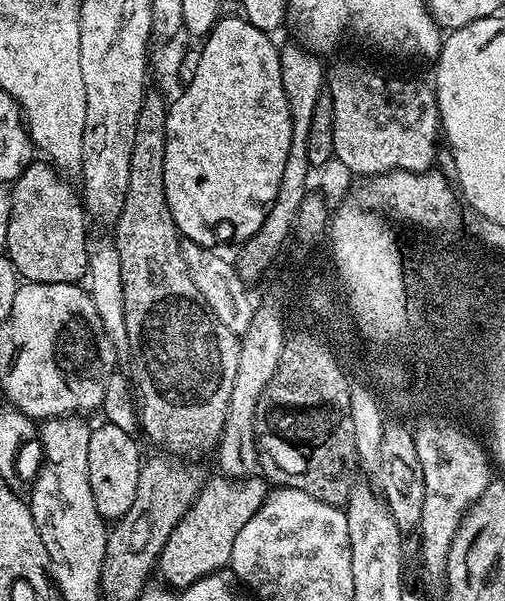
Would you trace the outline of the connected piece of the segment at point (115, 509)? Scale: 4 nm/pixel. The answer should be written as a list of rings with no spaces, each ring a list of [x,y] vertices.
[[[106,421],[100,422],[100,427],[97,426],[92,430],[89,437],[89,453],[87,454],[87,472],[89,473],[89,489],[91,490],[91,500],[95,506],[95,511],[103,518],[104,521],[118,521],[123,514],[129,509],[129,505],[133,505],[133,497],[135,496],[135,489],[137,487],[137,477],[139,476],[139,464],[141,462],[141,454],[139,455],[139,447],[135,444],[136,436],[132,432],[125,429],[117,429],[117,425],[108,423]]]

